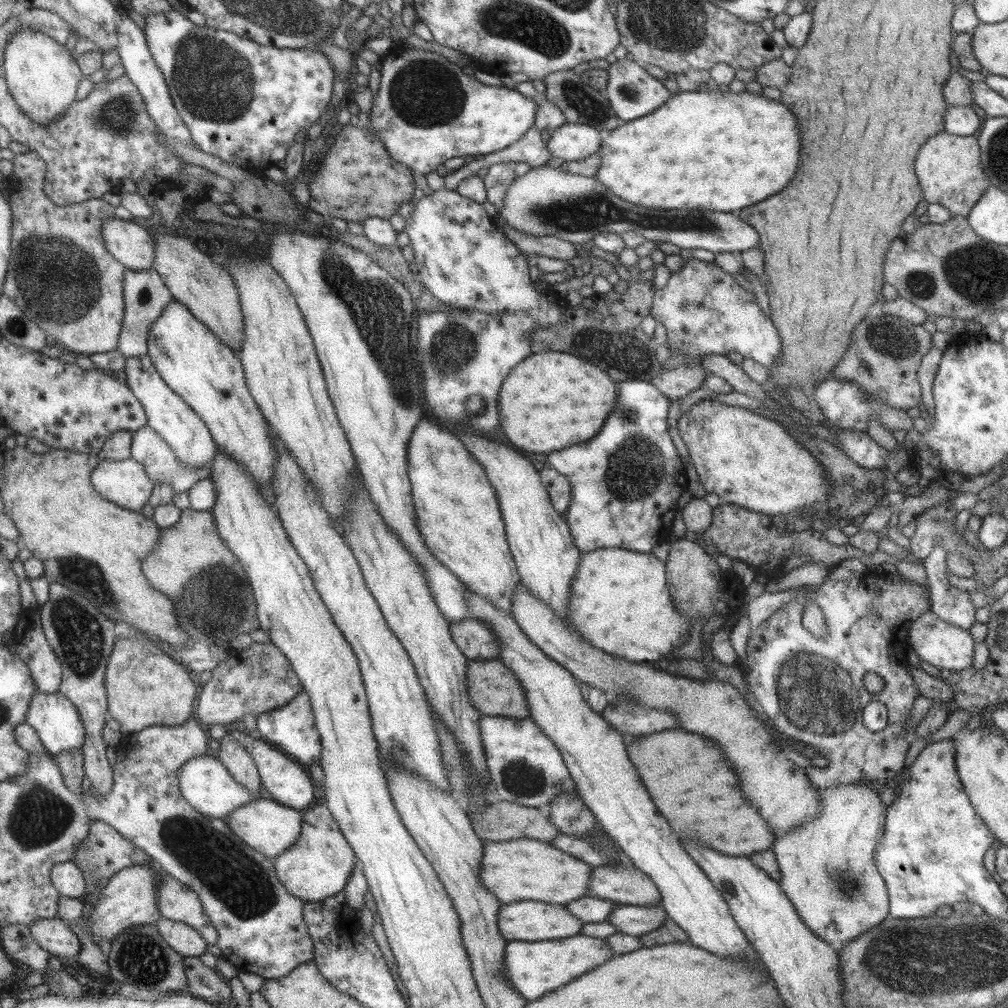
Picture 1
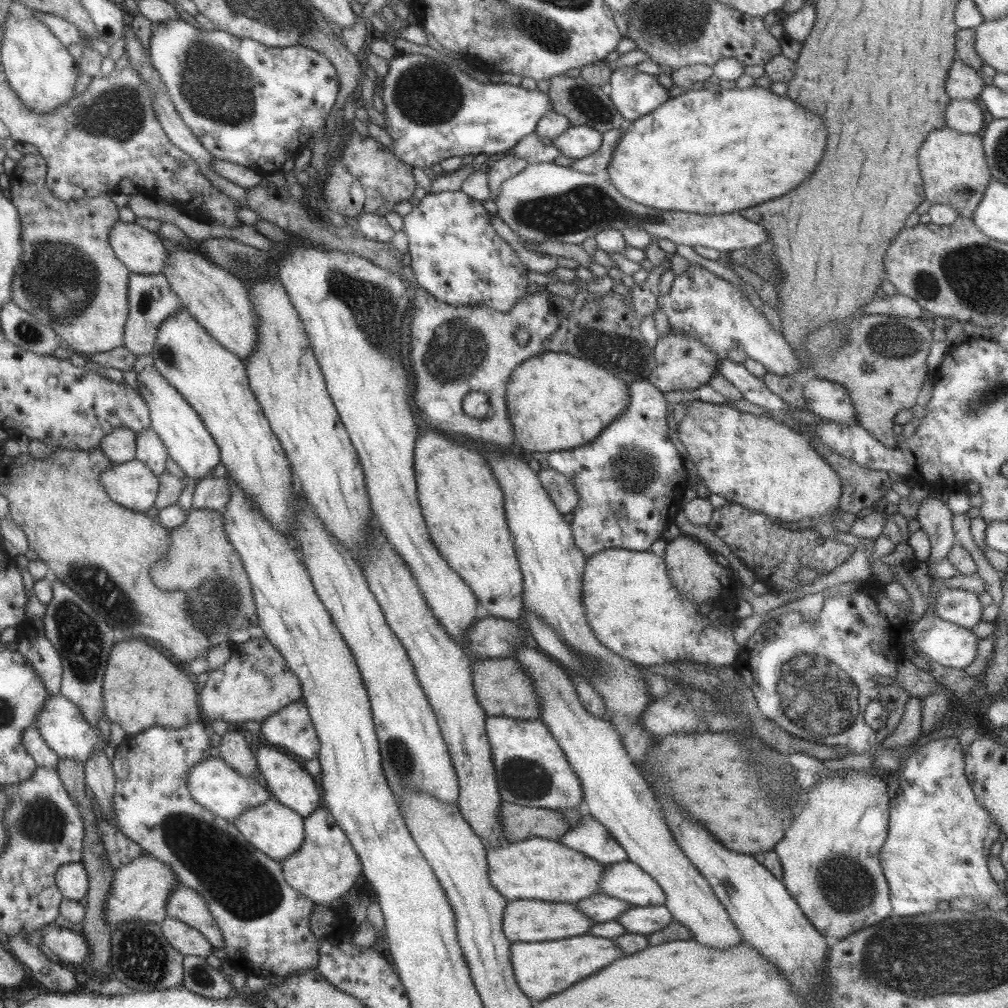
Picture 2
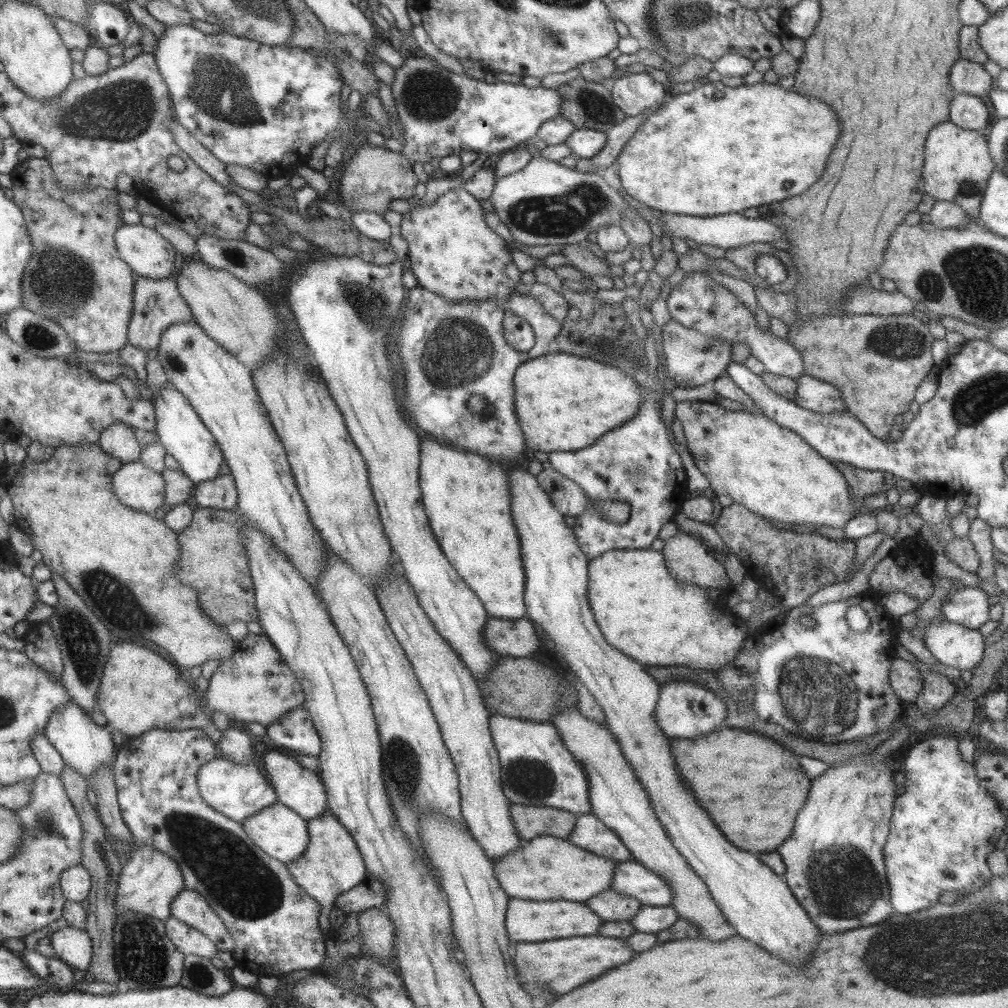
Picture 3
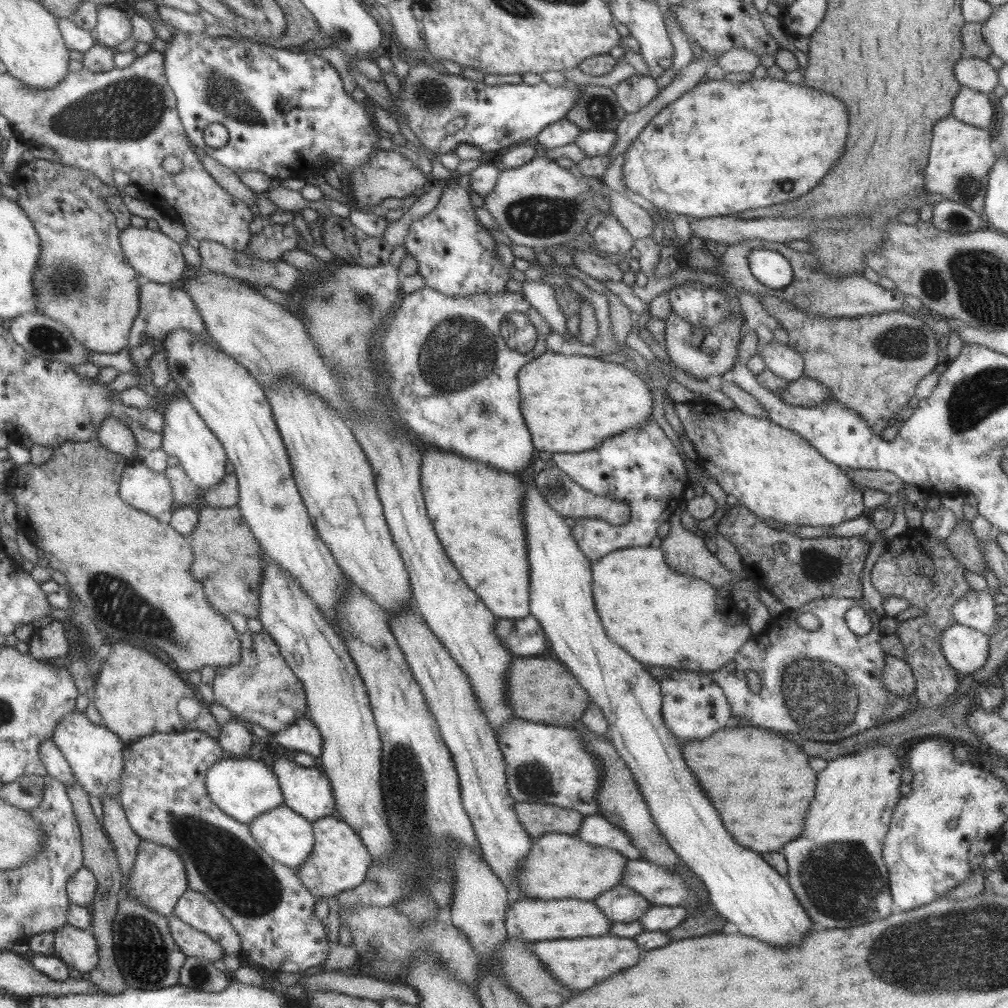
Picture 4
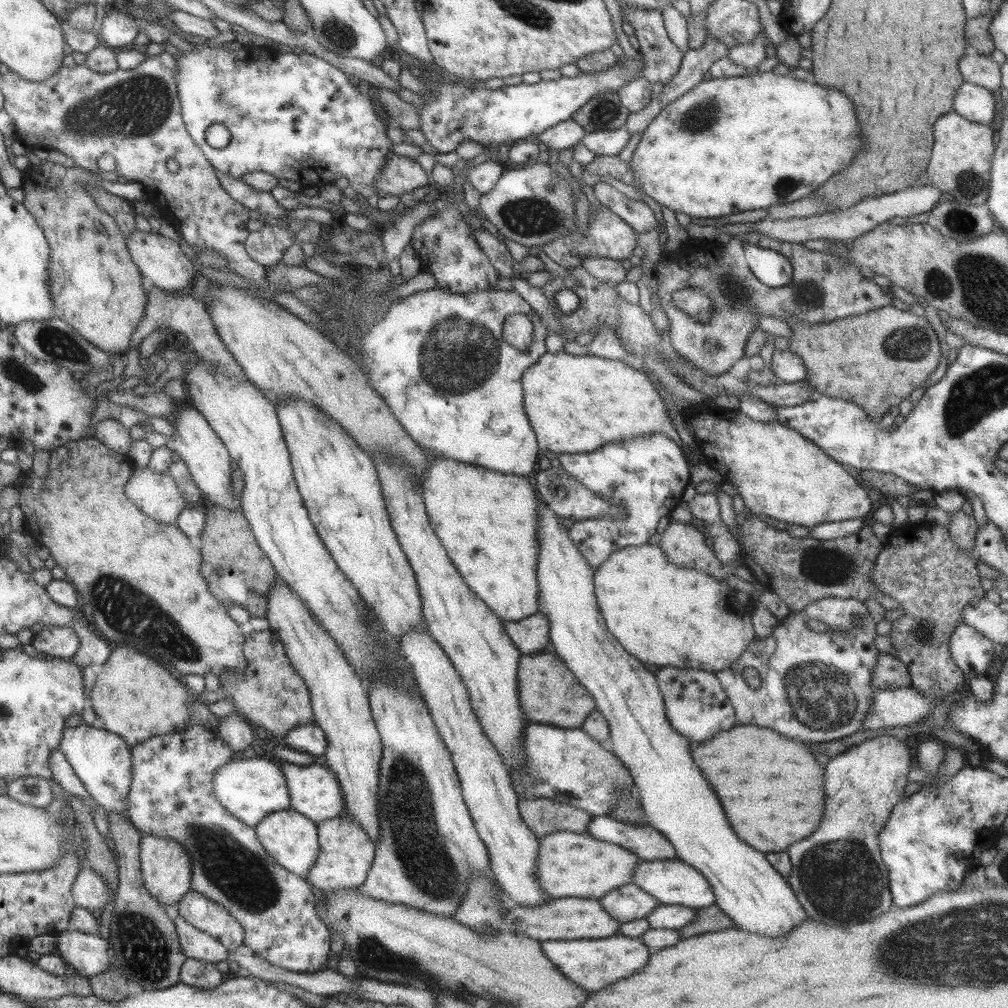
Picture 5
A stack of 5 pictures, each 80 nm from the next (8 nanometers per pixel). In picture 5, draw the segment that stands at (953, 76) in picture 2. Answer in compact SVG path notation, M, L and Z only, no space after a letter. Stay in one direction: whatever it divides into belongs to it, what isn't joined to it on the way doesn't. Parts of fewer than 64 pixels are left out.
M967 52L958 60L958 71L965 83L977 85L985 90L999 89L1000 66L988 55Z

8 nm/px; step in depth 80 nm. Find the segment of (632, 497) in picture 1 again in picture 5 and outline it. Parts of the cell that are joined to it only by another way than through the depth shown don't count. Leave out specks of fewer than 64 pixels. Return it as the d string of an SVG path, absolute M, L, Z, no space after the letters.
M661 433L609 442L593 452L557 454L557 460L560 467L588 491L624 508L622 516L579 519L568 528L569 538L592 570L616 550L645 544L655 534L659 518L669 516L682 502L683 490L690 482L679 444Z

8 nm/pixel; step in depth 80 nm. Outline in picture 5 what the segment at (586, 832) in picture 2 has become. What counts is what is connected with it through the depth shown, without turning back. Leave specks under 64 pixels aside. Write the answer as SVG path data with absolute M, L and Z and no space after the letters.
M608 815L595 816L587 824L586 832L595 840L616 844L636 854L641 861L676 858L673 845L646 823L635 827L627 823L619 823Z

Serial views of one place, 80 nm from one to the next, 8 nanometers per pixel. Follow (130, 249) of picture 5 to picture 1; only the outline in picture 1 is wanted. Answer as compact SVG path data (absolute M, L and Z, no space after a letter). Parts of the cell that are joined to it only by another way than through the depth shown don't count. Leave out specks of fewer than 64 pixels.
M115 216L101 223L100 233L109 254L126 269L152 268L154 244L150 229Z

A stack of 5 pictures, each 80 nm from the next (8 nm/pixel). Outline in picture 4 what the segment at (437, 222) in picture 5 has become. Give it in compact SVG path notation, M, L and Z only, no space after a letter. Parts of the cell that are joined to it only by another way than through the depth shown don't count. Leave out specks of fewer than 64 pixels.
M455 182L446 186L431 212L414 218L404 241L407 253L417 261L419 277L425 287L445 297L469 297L505 291L509 271L496 255L496 243L490 230L479 224L467 190Z

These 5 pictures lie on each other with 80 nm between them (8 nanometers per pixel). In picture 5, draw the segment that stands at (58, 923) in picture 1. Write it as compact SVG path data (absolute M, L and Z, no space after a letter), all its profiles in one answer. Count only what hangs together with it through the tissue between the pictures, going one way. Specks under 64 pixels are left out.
M67 928L55 937L55 954L73 966L79 975L92 977L109 968L109 941L98 934Z

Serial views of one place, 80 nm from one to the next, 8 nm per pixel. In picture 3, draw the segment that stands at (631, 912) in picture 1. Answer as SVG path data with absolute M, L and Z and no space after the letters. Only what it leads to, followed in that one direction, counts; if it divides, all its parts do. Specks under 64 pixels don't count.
M640 906L640 909L631 917L628 918L628 923L633 927L633 930L643 933L655 934L660 930L671 926L679 916L670 907L667 906Z

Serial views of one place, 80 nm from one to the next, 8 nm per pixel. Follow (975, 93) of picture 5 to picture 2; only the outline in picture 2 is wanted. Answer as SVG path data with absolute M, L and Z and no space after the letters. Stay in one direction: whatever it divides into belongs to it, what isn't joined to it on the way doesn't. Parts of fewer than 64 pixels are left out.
M950 100L944 119L947 128L963 134L976 134L983 126L983 112L973 100Z

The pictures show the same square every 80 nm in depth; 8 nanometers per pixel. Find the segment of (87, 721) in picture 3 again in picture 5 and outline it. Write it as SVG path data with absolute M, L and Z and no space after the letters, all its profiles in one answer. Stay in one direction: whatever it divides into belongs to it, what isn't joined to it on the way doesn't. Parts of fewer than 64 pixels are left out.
M82 720L78 726L63 727L58 749L85 787L85 791L89 792L89 797L101 805L106 814L121 814L129 820L126 813L127 794L131 784L131 753L128 744L117 734L94 728Z

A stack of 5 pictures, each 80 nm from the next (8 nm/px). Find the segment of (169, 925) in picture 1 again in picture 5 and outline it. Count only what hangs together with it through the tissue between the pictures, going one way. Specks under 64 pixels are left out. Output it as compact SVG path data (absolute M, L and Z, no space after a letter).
M176 905L167 906L166 913L174 924L179 946L186 958L213 964L229 958L229 952L218 940L185 922L185 919L178 915Z

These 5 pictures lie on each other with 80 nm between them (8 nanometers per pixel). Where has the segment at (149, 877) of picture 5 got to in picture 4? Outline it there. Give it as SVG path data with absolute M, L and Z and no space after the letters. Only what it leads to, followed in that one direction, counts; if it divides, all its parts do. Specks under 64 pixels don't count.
M145 840L140 842L136 854L126 880L127 895L155 914L167 918L172 914L175 902L178 902L185 890L188 890L185 869L180 856L169 848Z

